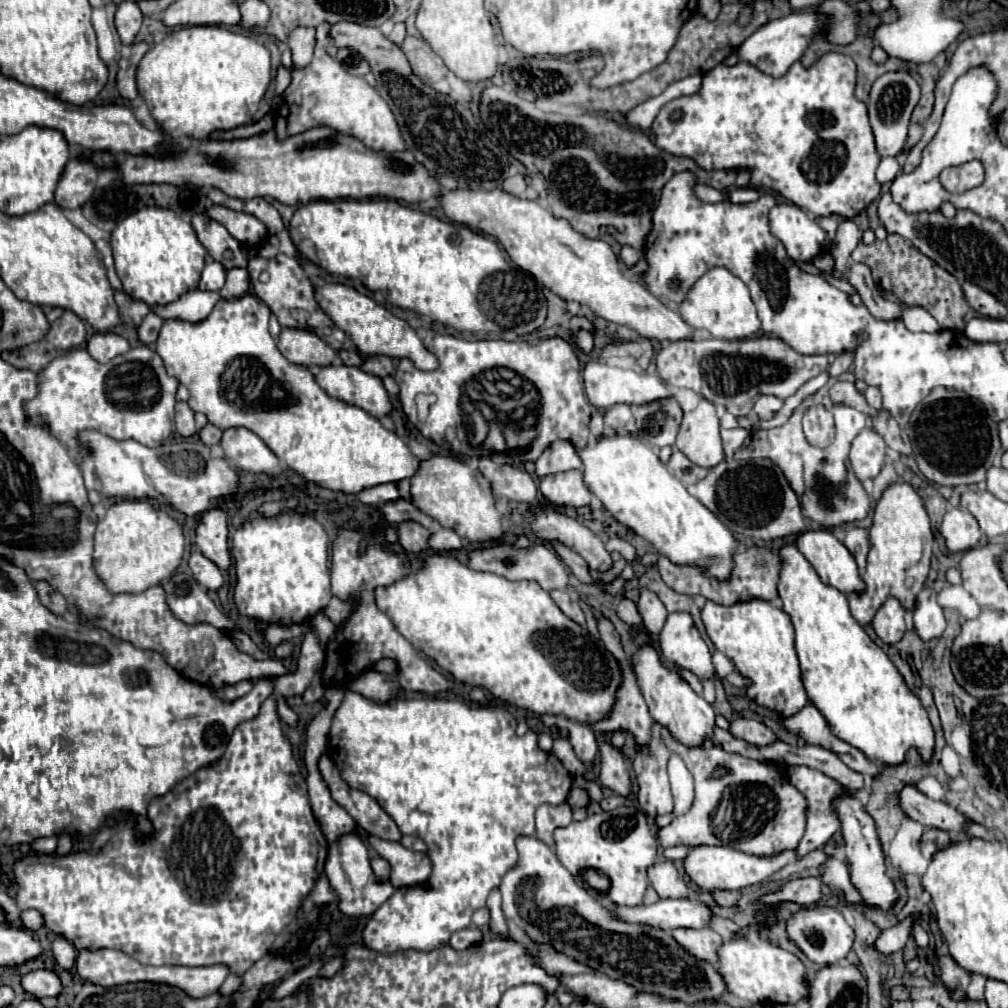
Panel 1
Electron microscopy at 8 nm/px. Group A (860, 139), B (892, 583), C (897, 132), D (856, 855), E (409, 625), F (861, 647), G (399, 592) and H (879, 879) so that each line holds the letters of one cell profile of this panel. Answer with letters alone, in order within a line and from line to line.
A
B
C
D H
E G
F

